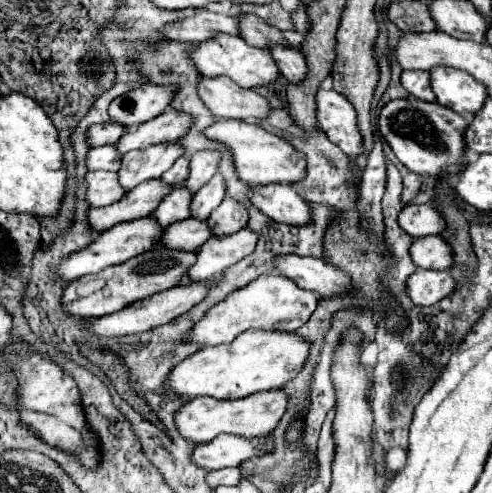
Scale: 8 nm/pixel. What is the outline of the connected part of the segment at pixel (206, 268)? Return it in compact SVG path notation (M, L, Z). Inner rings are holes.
M246 227L232 235L210 237L210 241L206 241L206 245L200 247L198 259L190 267L190 281L208 281L212 277L218 277L226 267L250 255L256 243L258 233Z

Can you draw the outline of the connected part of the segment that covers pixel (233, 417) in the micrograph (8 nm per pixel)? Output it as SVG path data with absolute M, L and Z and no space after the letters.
M272 389L272 391L262 391L254 393L250 397L234 399L234 401L218 401L212 397L194 397L192 401L184 403L184 407L176 415L176 427L178 431L196 443L208 443L220 433L232 433L232 435L248 435L248 437L262 437L270 435L282 415L286 413L288 407L288 397L282 389Z

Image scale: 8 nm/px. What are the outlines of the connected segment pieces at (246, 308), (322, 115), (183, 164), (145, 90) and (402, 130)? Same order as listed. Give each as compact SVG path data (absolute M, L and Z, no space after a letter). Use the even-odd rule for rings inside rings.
M262 275L254 279L244 289L234 291L222 303L212 307L204 319L200 319L190 331L190 339L202 347L230 343L236 335L248 329L278 329L278 331L296 331L300 329L314 309L318 307L320 297L312 291L300 289L292 279L284 275Z
M320 89L316 95L316 113L318 127L342 149L342 153L346 153L352 161L366 153L356 125L356 111L346 97L336 91Z
M180 157L164 175L162 175L162 181L166 181L168 185L176 185L176 183L182 183L188 175L188 159L186 157Z
M146 83L122 97L114 99L110 105L110 117L112 117L112 121L122 121L122 125L126 125L126 127L140 125L140 123L164 113L170 107L178 89L180 89L178 85Z
M396 99L384 105L380 113L380 133L392 147L394 155L410 171L428 177L442 177L442 173L458 175L468 163L464 133L470 127L470 121L452 109L446 109L438 103L426 103L420 99Z

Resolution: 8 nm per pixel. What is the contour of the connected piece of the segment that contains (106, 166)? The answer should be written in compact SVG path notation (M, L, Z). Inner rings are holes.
M102 145L102 147L94 147L88 153L88 171L118 171L120 169L120 161L122 155L118 153L116 145Z

